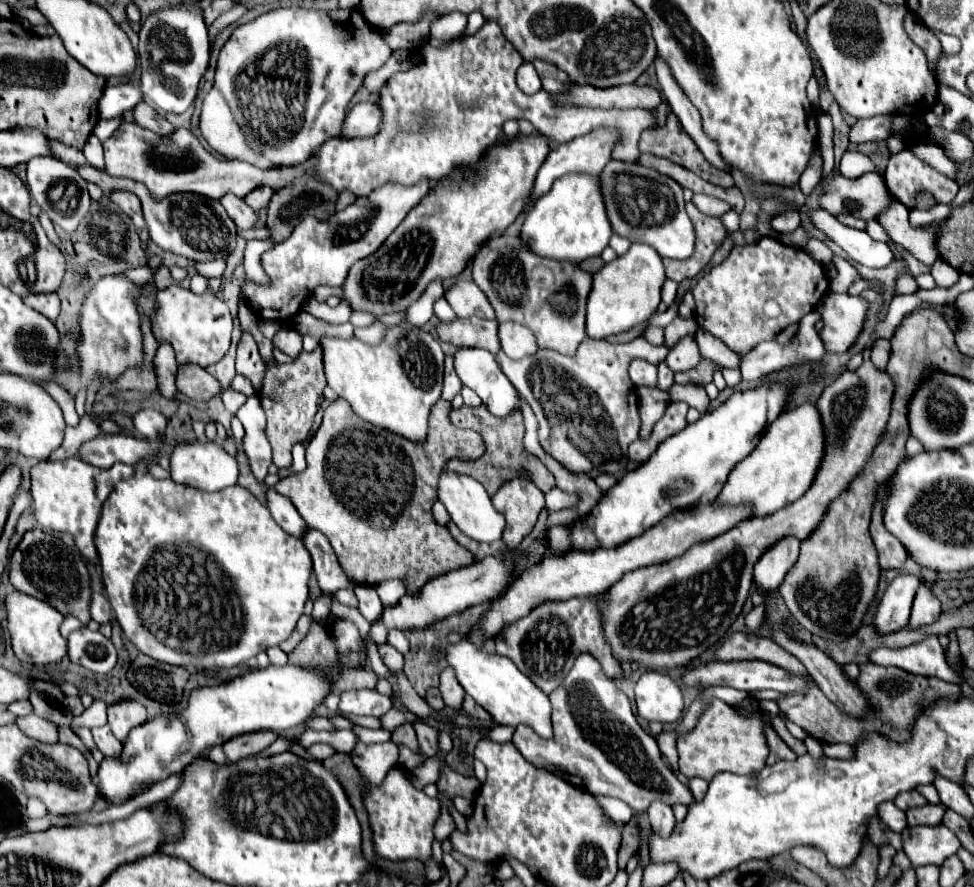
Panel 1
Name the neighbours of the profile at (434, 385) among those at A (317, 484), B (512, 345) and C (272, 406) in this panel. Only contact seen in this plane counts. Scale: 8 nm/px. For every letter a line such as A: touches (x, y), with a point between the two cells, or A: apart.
A: touches (390, 429)
B: apart
C: touches (322, 365)

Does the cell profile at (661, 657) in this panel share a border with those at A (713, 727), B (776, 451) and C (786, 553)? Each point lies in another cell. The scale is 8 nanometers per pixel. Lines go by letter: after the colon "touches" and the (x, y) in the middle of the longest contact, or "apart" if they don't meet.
A: apart
B: touches (816, 469)
C: touches (767, 549)

